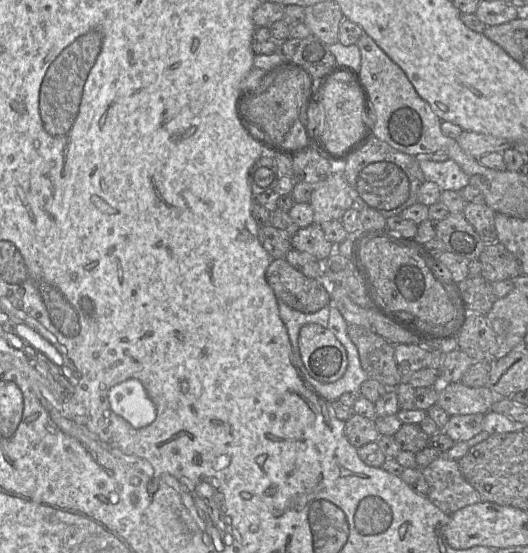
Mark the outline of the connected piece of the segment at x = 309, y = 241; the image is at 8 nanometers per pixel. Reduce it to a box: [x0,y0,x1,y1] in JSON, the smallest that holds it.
[291,224,335,261]

